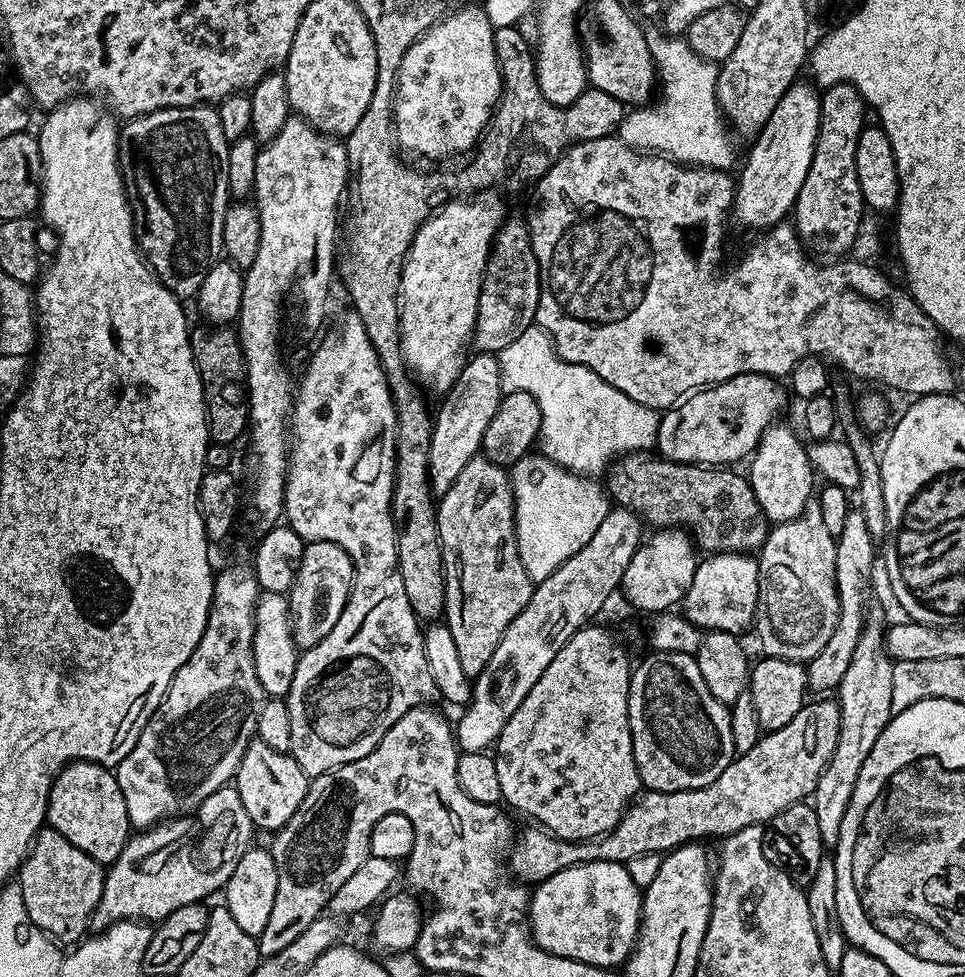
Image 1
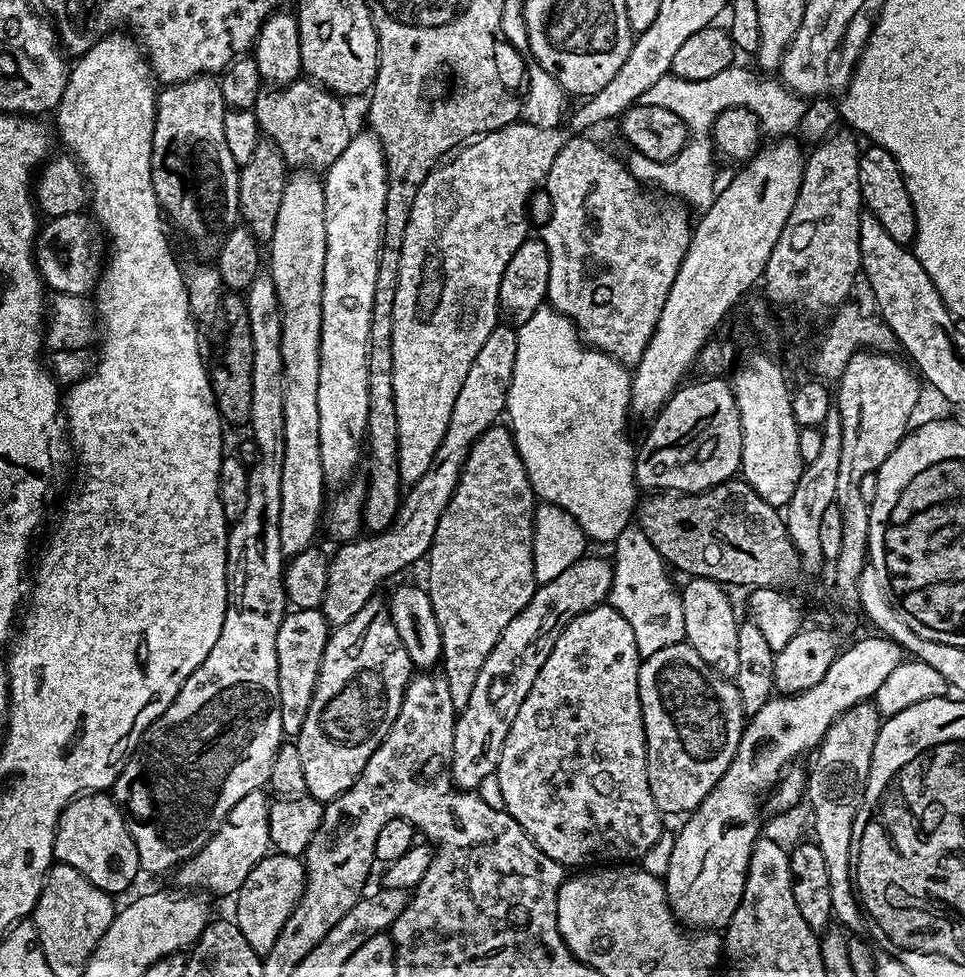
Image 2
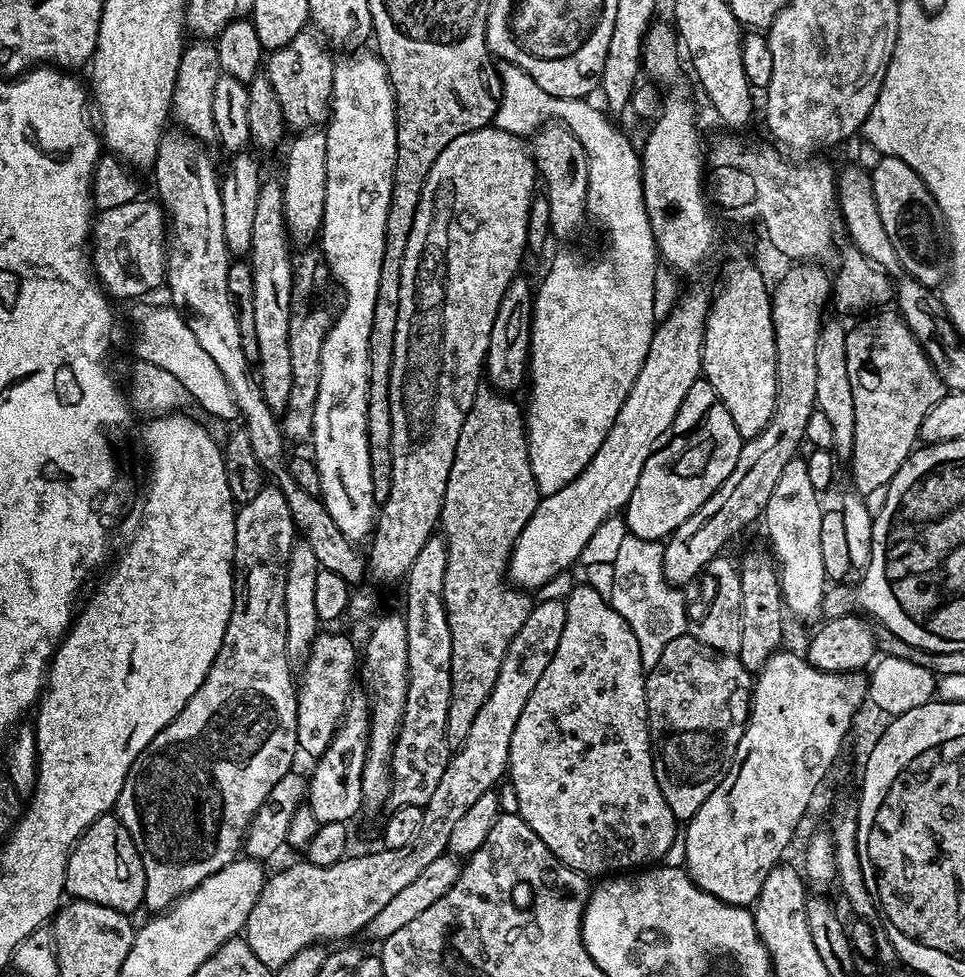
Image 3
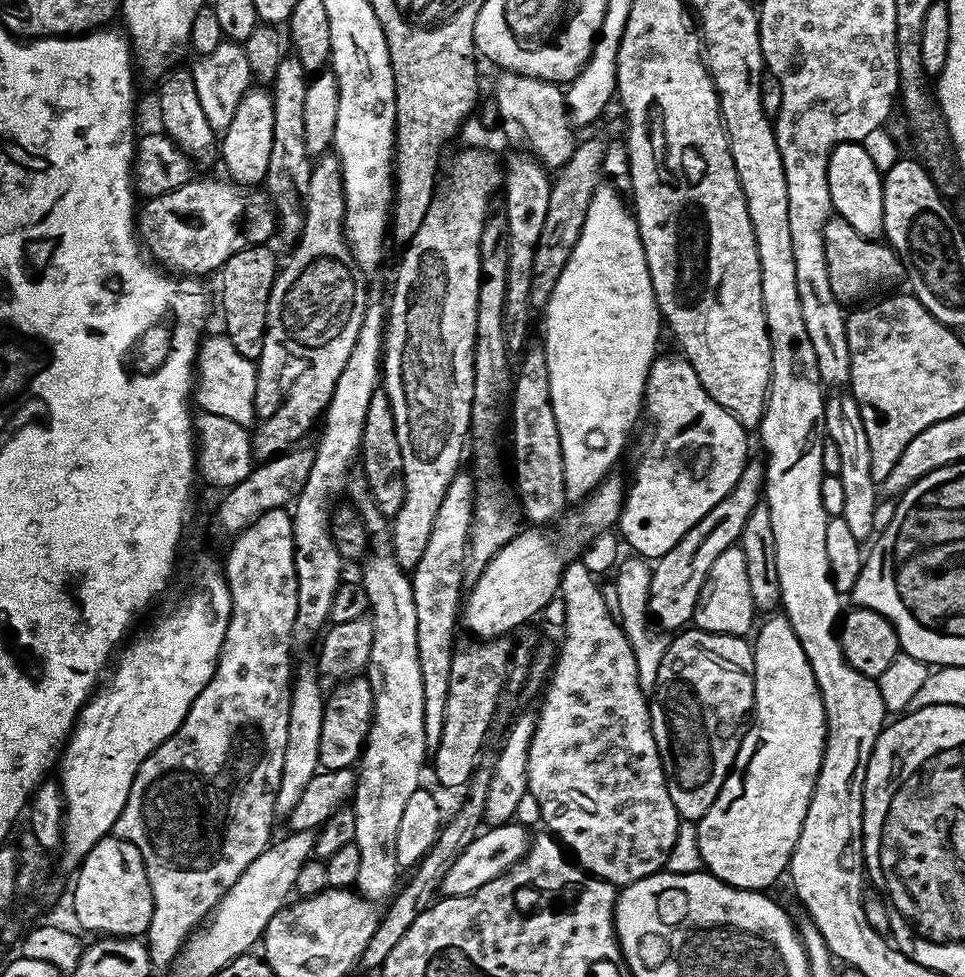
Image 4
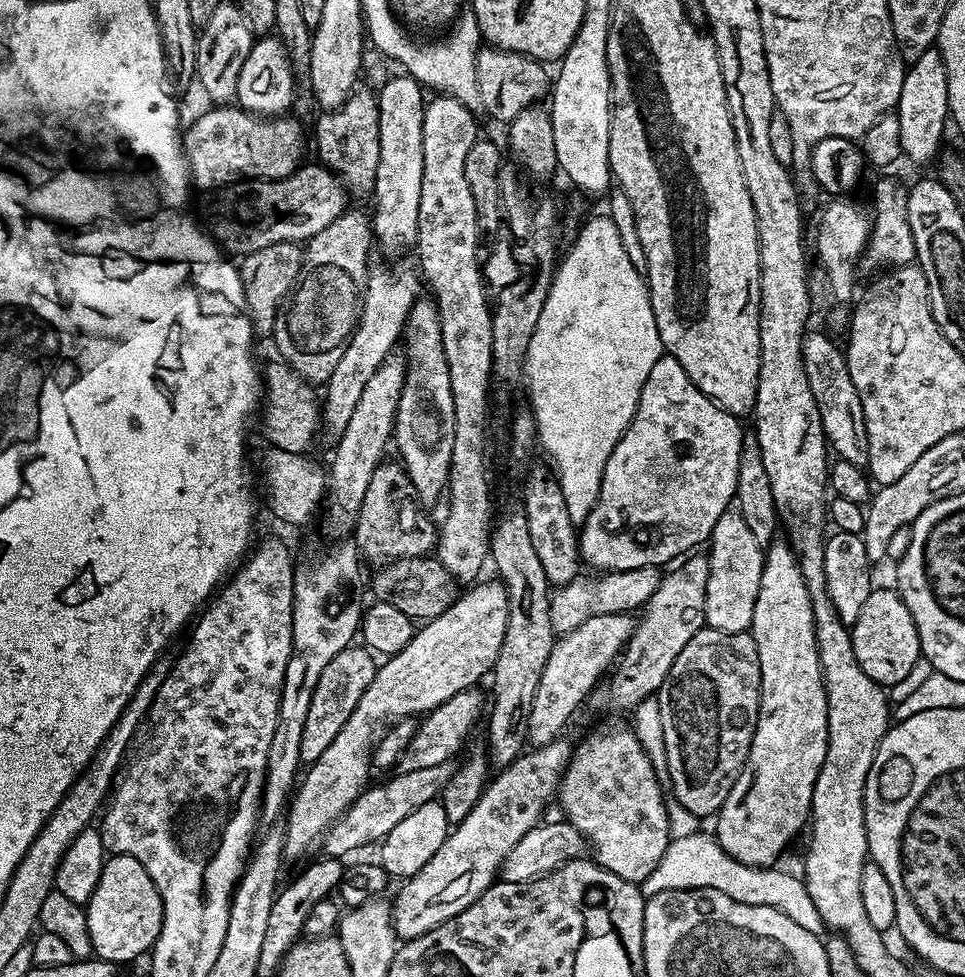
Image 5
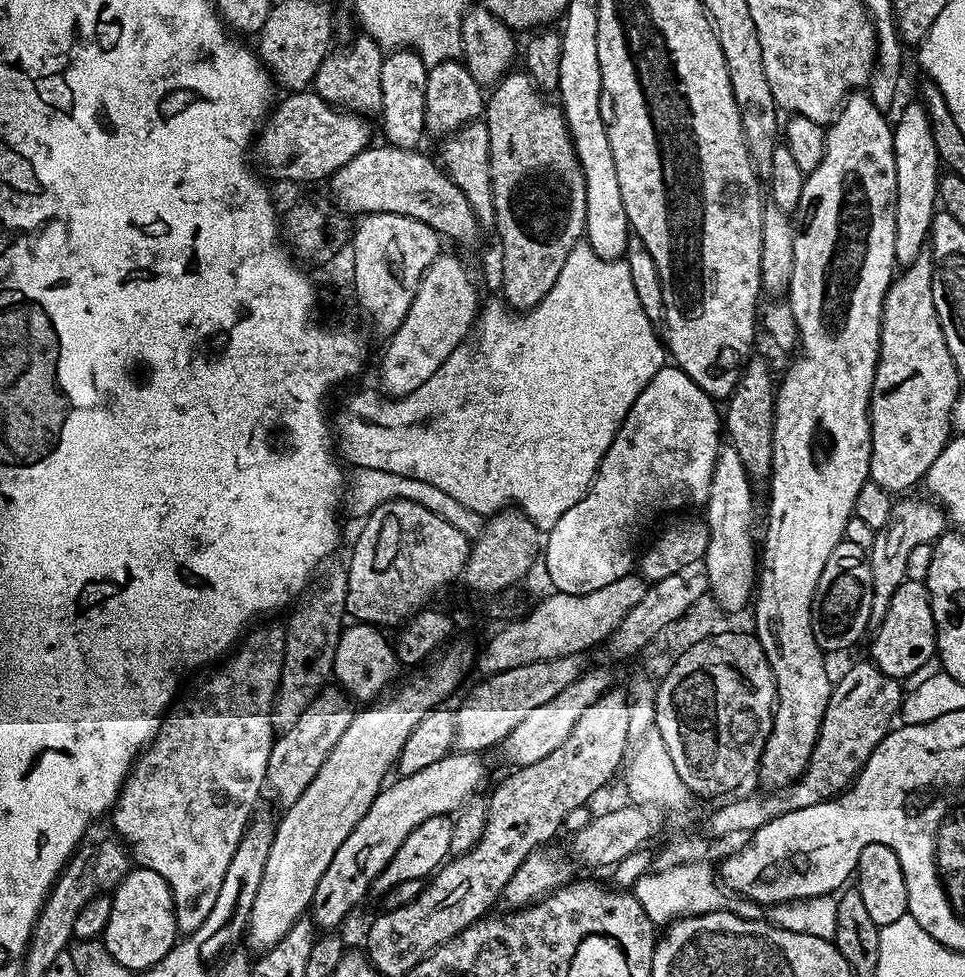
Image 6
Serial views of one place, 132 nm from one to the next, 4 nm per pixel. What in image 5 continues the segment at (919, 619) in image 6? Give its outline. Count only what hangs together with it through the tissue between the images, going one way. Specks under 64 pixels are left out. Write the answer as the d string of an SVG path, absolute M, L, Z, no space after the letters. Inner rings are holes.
M873 587L872 593L862 605L858 618L850 625L850 631L854 646L854 658L858 662L858 666L862 666L862 670L866 670L866 674L878 685L891 686L902 682L902 678L906 678L906 673L914 666L914 662L918 662L922 658L918 626L914 626L914 618L910 618L910 610L906 610L906 602L902 602L895 587Z

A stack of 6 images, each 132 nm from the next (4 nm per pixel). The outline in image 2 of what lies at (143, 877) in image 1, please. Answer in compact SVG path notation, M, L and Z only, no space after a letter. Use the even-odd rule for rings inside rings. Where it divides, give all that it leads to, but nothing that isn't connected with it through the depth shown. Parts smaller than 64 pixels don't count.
M264 788L250 790L250 794L246 794L246 798L242 798L242 802L238 802L238 806L234 806L234 810L230 810L230 814L226 814L220 829L206 842L206 846L202 846L202 850L198 854L194 854L185 864L180 865L175 876L177 875L177 882L184 887L181 889L200 890L196 888L205 888L208 892L217 892L220 896L229 895L228 897L239 892L242 882L246 882L246 874L250 874L250 870L254 870L254 866L258 866L258 862L262 862L262 858L269 855L272 842L270 818L268 817L269 807L270 796Z

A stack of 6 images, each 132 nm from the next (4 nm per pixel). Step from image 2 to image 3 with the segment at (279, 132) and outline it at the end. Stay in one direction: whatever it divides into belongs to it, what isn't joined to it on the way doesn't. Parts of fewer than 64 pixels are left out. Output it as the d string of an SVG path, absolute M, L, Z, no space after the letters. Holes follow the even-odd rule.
M305 30L267 57L266 75L278 94L278 106L282 106L282 118L289 129L312 130L329 119L336 66L334 56L324 47L325 41L315 31Z

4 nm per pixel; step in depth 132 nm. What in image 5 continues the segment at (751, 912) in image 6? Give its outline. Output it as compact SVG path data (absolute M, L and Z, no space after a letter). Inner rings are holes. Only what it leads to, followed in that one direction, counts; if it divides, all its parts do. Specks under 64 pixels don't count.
M704 830L688 834L686 837L671 837L666 846L666 854L662 854L662 858L654 866L650 878L646 878L642 885L645 897L658 894L662 890L694 890L695 888L722 890L722 894L734 898L736 902L746 902L750 906L774 906L774 910L782 910L782 914L786 914L786 918L798 922L798 926L803 926L807 932L815 936L820 936L825 931L822 914L818 914L814 901L810 899L810 890L806 890L803 879L799 875L791 876L790 873L783 872L780 866L767 868L746 866L742 862L730 858L730 854L726 854L726 850L722 850L722 846L716 841L715 835L708 833L707 836Z

